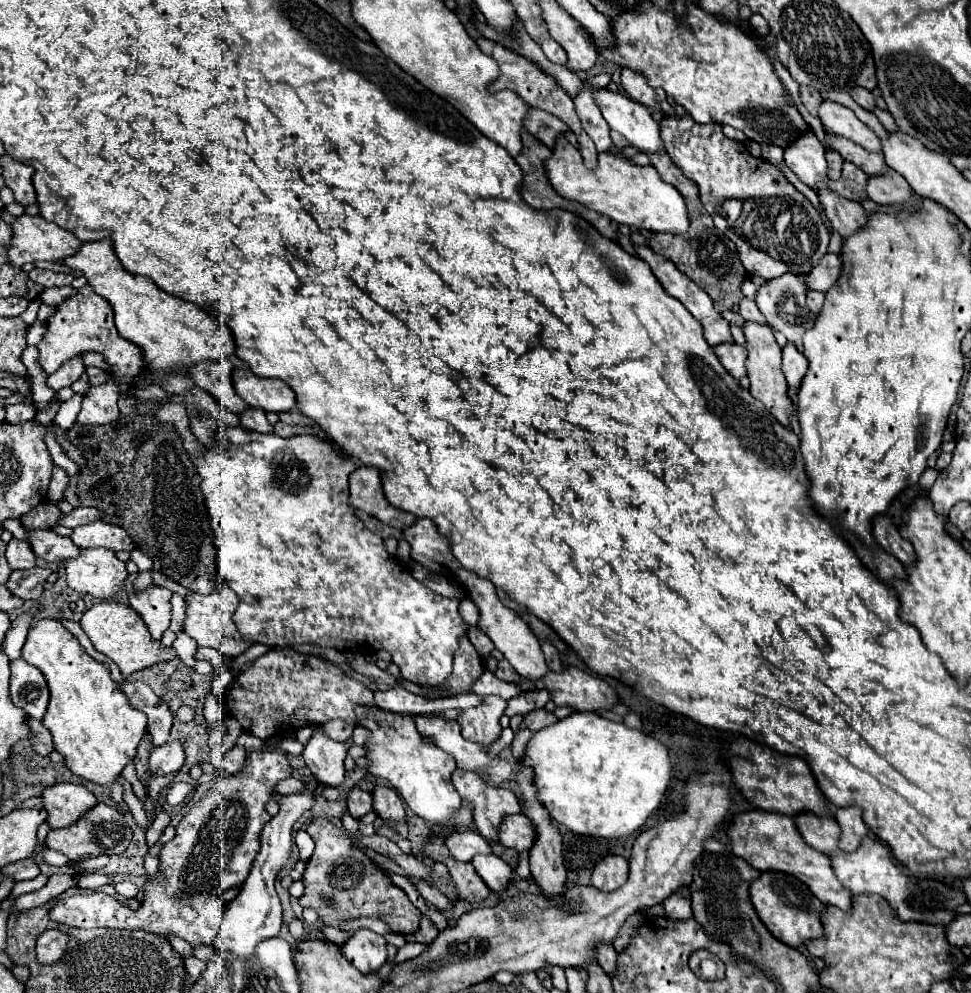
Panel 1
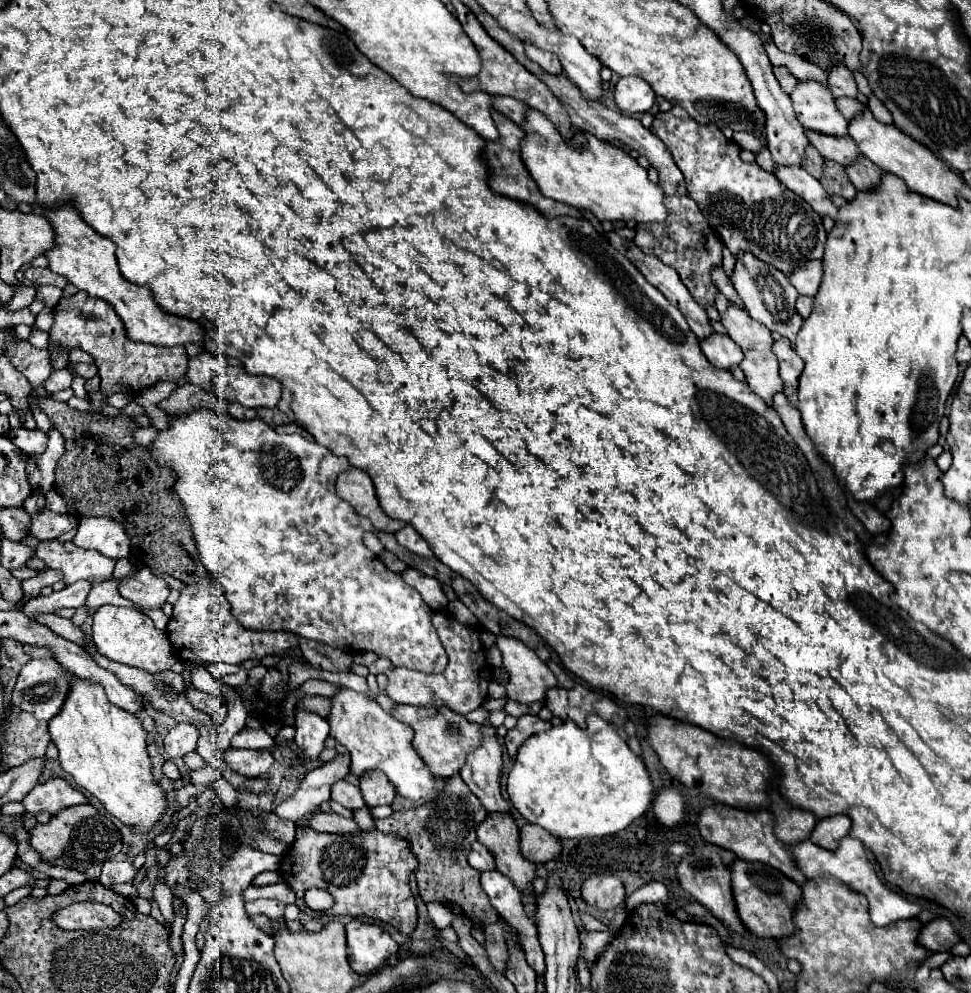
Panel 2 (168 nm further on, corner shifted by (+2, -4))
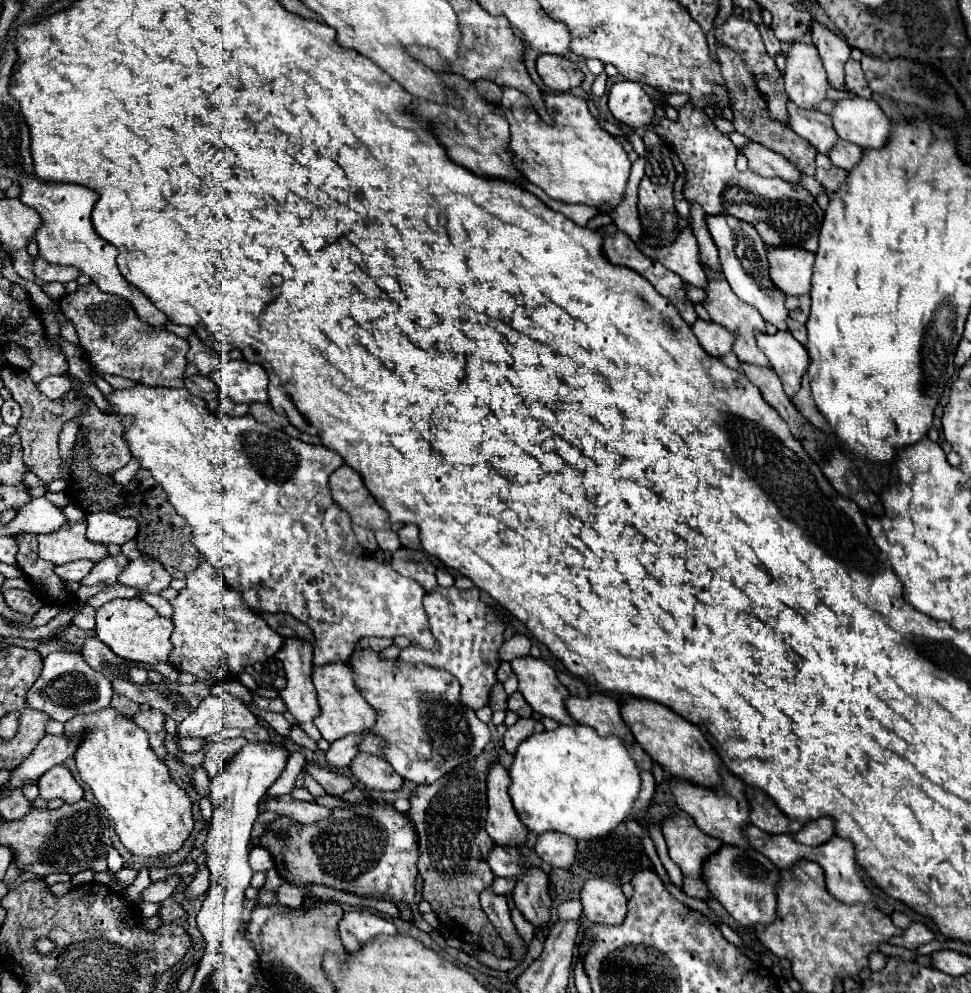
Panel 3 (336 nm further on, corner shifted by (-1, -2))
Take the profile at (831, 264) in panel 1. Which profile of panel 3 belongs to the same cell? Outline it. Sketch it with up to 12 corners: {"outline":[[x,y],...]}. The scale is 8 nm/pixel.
{"outline":[[766,247],[770,279],[786,295],[810,291],[814,253]]}

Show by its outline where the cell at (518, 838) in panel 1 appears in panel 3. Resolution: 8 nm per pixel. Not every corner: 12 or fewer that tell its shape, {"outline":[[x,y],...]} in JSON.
{"outline":[[544,833],[536,841],[538,857],[552,867],[570,867],[576,839]]}

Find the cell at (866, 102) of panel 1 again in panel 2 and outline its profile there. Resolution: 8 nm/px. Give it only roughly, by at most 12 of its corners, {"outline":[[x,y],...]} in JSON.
{"outline":[[837,65],[827,75],[833,97],[857,97],[853,73]]}

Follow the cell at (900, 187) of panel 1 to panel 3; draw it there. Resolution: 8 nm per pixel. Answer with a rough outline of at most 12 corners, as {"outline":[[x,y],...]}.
{"outline":[[838,139],[828,151],[836,167],[850,171],[860,161],[856,143]]}

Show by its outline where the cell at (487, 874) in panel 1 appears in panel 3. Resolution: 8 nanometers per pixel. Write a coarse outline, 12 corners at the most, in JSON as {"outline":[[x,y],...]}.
{"outline":[[494,879],[498,895],[510,895],[516,879]]}

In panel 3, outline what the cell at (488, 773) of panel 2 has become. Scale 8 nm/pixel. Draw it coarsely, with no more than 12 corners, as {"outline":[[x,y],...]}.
{"outline":[[500,763],[488,773],[486,831],[496,845],[520,847],[528,829],[508,795]]}

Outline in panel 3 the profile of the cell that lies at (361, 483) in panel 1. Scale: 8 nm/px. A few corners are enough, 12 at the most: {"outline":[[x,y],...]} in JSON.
{"outline":[[348,465],[330,475],[334,501],[352,523],[390,529],[388,513]]}

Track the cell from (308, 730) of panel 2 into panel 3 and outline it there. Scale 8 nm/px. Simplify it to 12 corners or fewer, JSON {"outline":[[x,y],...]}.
{"outline":[[288,637],[280,697],[298,723],[320,705],[312,685],[312,643]]}

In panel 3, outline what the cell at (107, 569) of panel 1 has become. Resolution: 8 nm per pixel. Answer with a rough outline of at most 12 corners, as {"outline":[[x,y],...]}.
{"outline":[[86,521],[38,537],[38,555],[54,565],[94,563],[106,545],[86,539]]}

